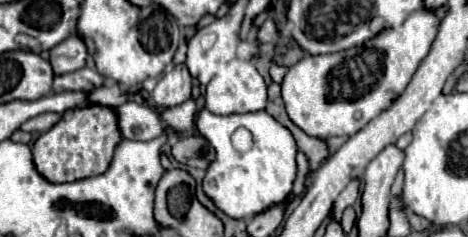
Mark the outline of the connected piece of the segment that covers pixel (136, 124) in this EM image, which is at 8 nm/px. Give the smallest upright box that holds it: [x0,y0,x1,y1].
[115,102,163,140]

